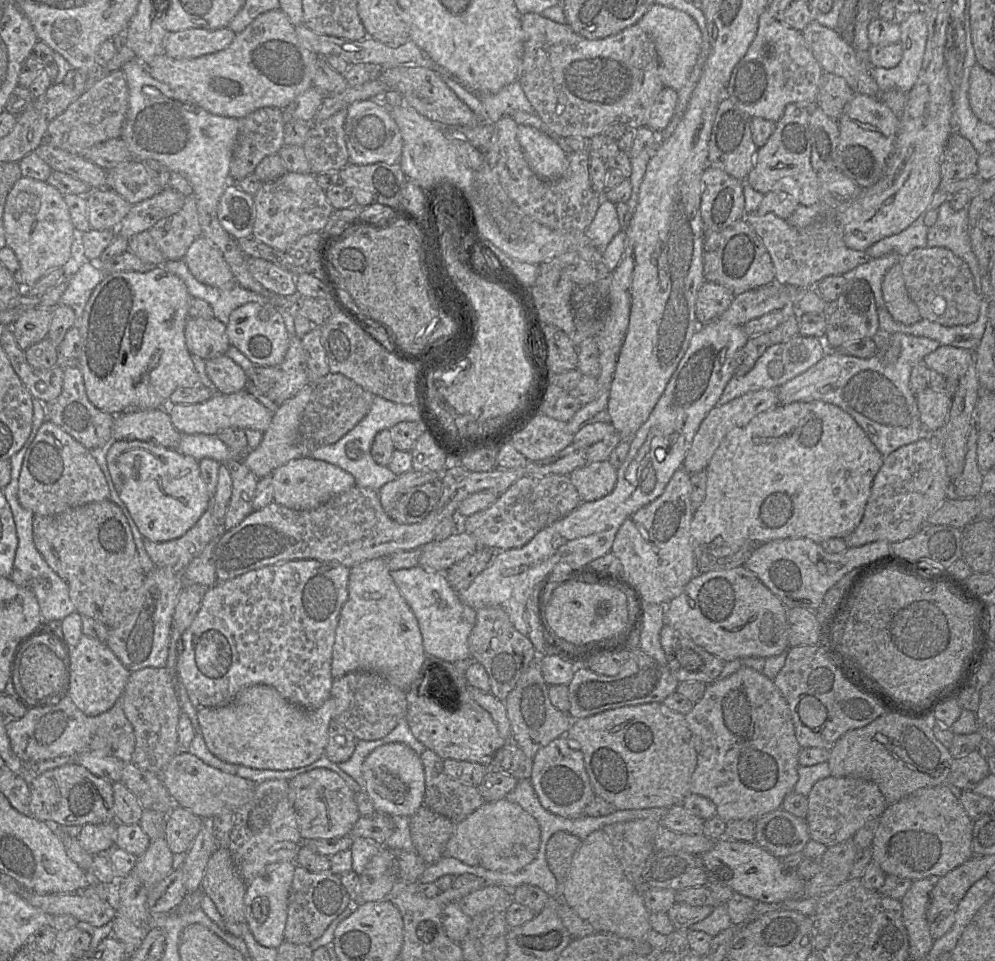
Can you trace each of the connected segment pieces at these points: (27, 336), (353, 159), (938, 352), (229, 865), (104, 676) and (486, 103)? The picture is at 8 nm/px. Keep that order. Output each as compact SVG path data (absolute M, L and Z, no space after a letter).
M31 308L12 324L14 337L22 350L47 337L53 308Z
M380 99L357 101L349 105L344 131L349 163L355 165L379 162L399 164L403 147L402 136L390 108L386 107Z
M940 345L927 355L923 362L946 378L960 379L975 362L975 352L954 346Z
M218 848L209 858L201 891L211 898L223 919L245 922L246 883L240 877L228 849Z
M82 634L78 644L71 648L70 688L68 696L86 716L98 716L108 711L122 696L129 675L130 671L123 666L106 643Z
M518 80L495 94L478 95L478 97L491 123L497 122L504 116L512 116L516 112L534 113Z

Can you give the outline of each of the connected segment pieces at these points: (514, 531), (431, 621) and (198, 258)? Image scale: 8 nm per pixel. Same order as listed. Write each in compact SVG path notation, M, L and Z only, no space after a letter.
M569 475L523 477L512 484L497 500L473 515L459 518L456 532L472 535L480 547L506 551L526 545L539 531L572 512L581 499Z
M417 565L393 570L390 574L418 620L427 656L437 657L450 663L469 657L468 638L476 623L477 610L460 600L444 572L427 570Z
M204 236L191 244L183 260L194 277L203 284L219 288L237 284L221 251Z

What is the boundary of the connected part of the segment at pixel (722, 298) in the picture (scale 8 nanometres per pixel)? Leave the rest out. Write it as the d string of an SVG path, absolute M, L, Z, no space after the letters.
M704 281L698 289L695 303L698 325L705 325L717 319L728 309L734 297L735 295L726 287Z

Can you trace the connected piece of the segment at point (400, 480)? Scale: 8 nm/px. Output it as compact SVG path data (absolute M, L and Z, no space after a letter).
M410 470L401 476L397 476L393 481L384 484L378 491L382 508L388 513L392 509L393 503L404 492L414 486L422 485L435 479L441 479L442 473L443 472Z

